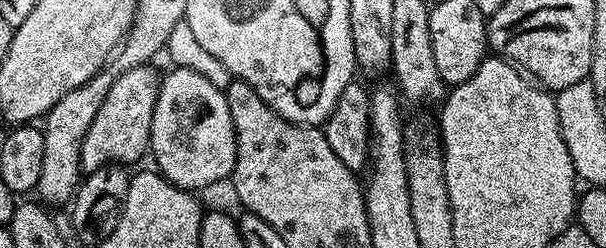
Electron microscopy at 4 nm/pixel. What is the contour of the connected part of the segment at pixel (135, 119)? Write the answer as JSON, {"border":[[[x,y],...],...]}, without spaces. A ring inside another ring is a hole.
{"border":[[[153,66],[128,69],[116,81],[112,81],[112,89],[108,89],[108,97],[104,97],[104,105],[88,128],[84,137],[84,145],[80,153],[80,165],[83,172],[89,173],[111,165],[131,165],[147,158],[152,133],[152,117],[158,100],[160,75],[153,71]]]}

